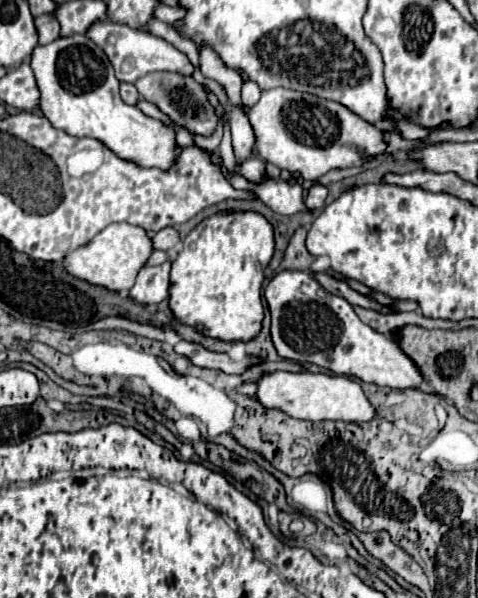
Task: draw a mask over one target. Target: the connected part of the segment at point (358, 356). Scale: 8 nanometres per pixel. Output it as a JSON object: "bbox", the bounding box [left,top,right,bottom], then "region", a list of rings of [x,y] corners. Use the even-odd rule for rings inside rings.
{"bbox":[265,271,425,389],"region":[[[281,271],[265,287],[271,311],[271,337],[281,357],[297,363],[313,363],[337,375],[355,375],[361,381],[391,389],[421,389],[425,379],[415,363],[395,341],[373,331],[337,295],[329,295],[305,271]]]}

